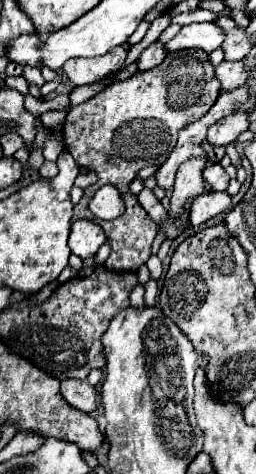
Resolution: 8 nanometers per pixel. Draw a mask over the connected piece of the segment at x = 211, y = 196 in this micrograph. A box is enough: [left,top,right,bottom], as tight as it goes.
[190,191,230,227]

